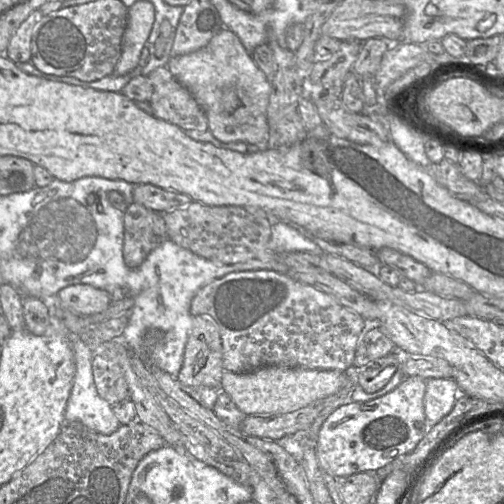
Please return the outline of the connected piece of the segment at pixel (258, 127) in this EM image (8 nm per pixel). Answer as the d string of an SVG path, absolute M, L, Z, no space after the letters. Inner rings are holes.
M223 27L206 46L189 54L171 57L166 67L203 109L208 130L217 140L257 145L267 143L271 83L234 32Z

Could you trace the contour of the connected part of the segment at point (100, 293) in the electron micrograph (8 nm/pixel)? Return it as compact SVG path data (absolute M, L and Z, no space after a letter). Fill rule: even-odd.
M87 284L67 286L59 291L58 298L65 307L84 316L100 313L112 302L110 293Z

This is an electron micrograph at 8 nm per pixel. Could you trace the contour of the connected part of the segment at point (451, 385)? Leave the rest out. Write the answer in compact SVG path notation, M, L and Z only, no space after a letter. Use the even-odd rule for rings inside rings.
M454 379L426 380L424 411L427 430L449 414L458 395L459 388Z

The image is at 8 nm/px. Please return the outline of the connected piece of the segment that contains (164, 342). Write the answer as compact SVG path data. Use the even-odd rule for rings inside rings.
M170 239L160 240L151 250L143 263L135 268L138 278L129 277L124 287L129 290L129 295L134 298L134 306L129 314L129 323L124 331L122 340L129 350L138 356L146 366L155 365L163 371L177 378L184 358L185 346L192 329L192 318L190 313L191 301L198 291L215 279L221 278L229 273L244 270L273 270L286 273L289 268L274 259L251 259L237 264L223 264L203 258L175 244Z

